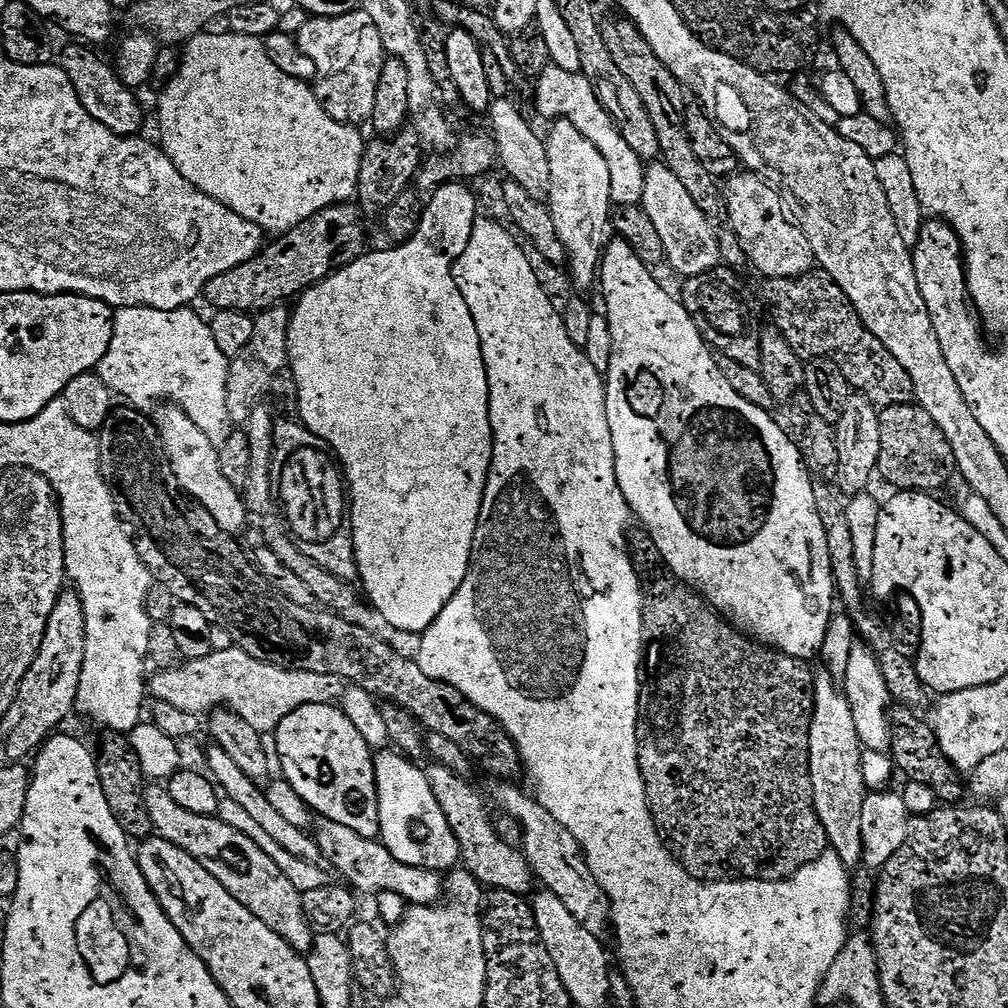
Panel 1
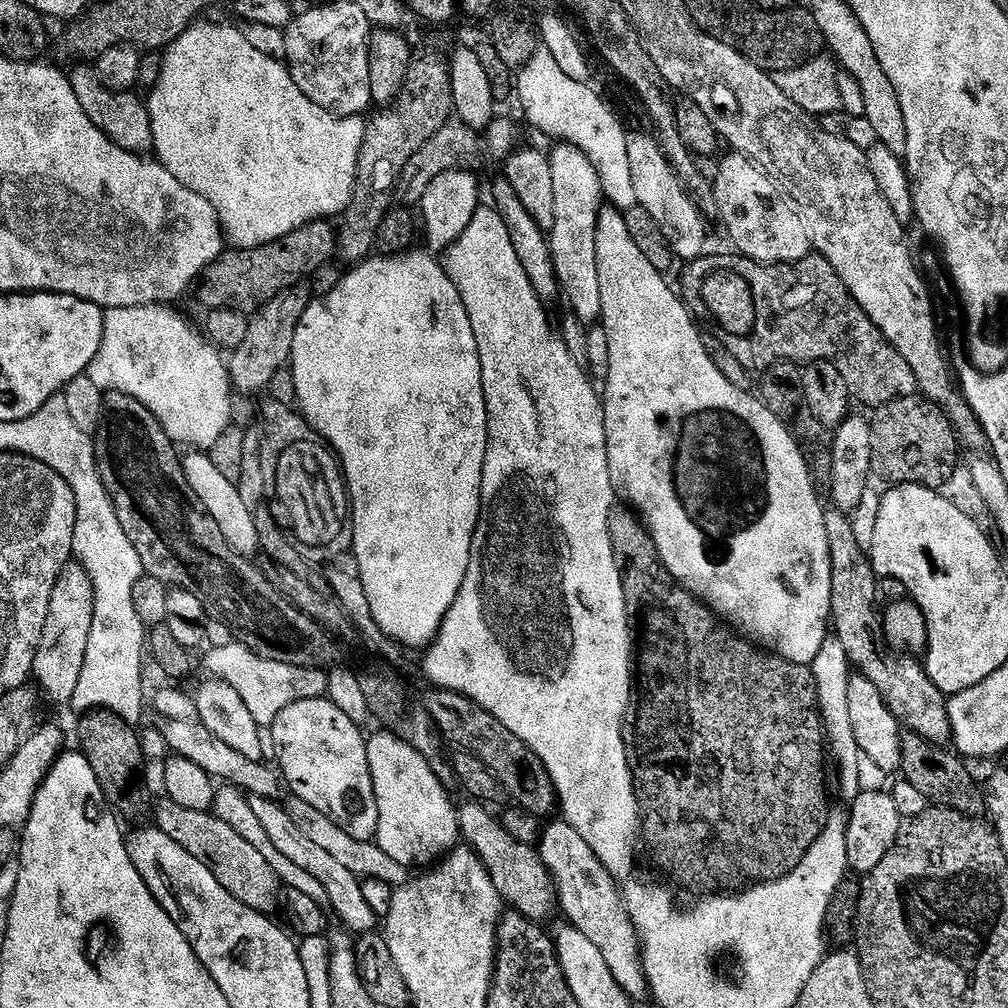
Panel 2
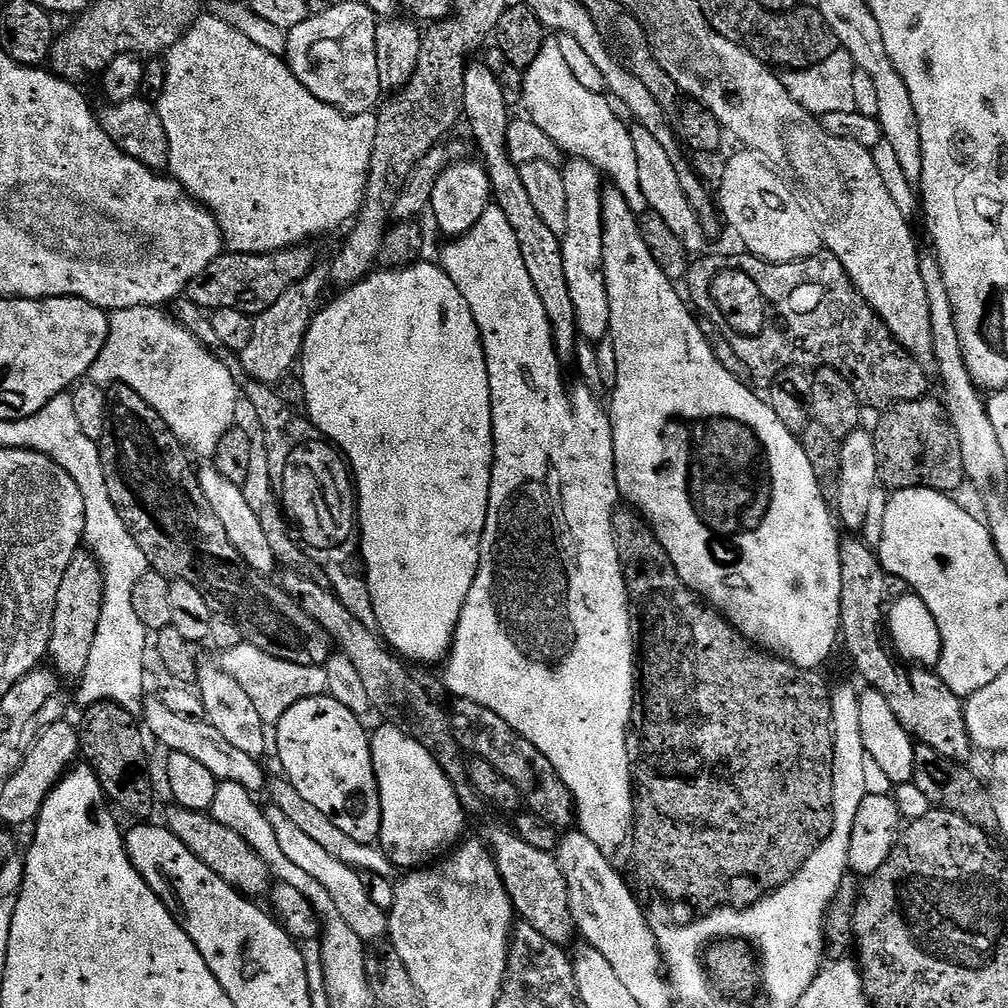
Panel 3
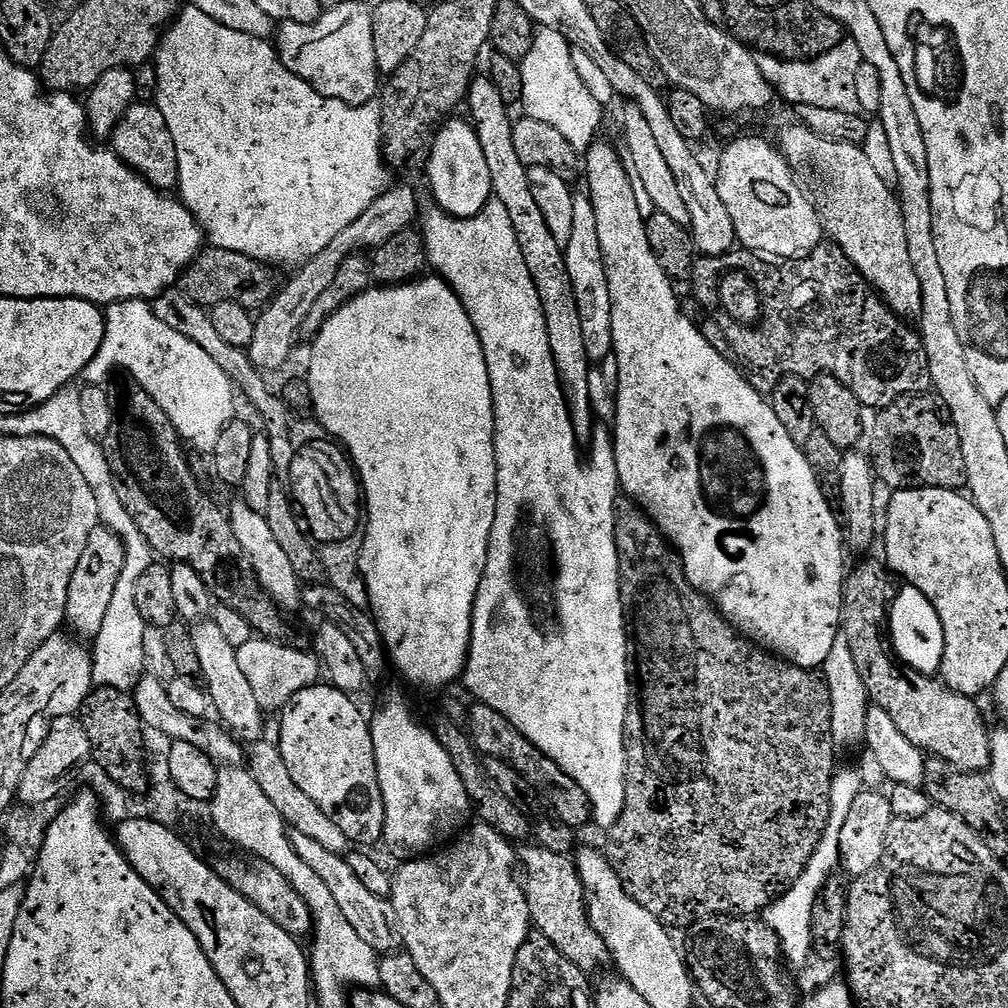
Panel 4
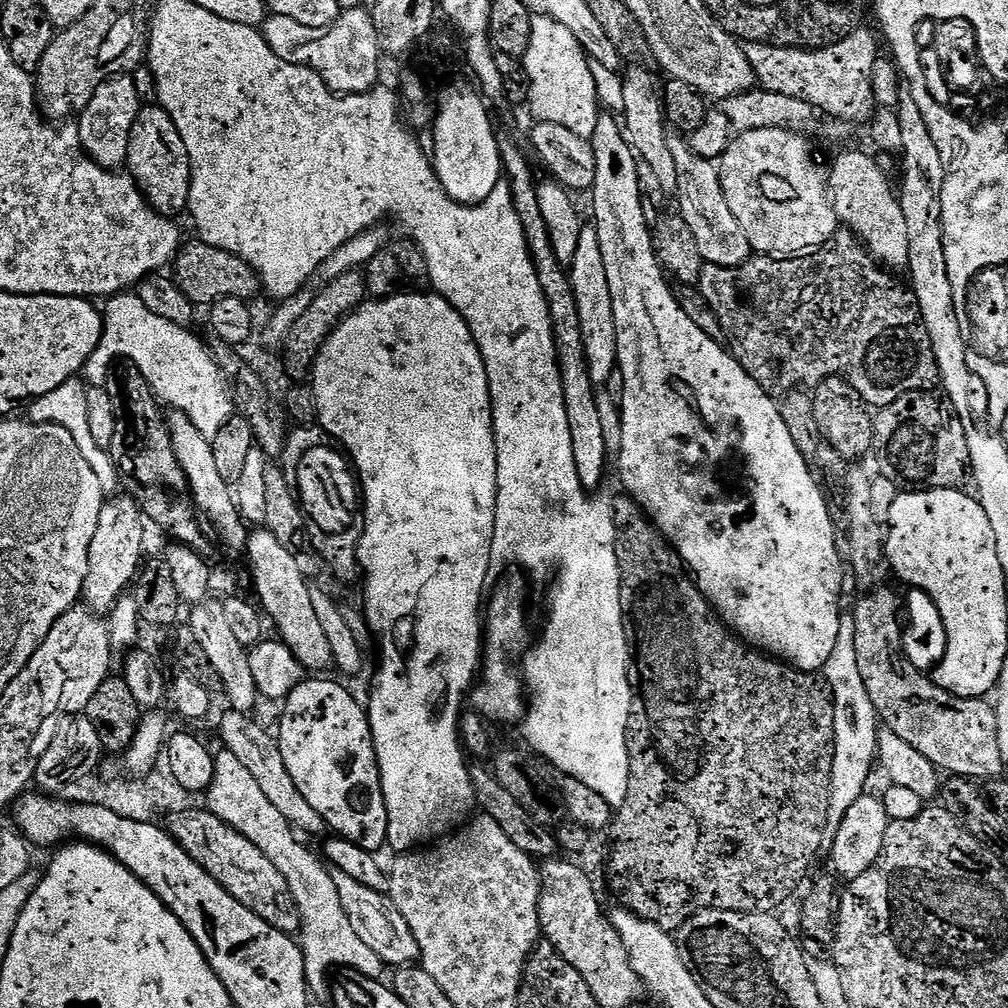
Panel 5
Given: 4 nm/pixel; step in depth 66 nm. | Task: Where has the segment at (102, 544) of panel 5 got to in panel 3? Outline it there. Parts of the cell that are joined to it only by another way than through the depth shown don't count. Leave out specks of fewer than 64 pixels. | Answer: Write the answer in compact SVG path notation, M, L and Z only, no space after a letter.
M81 550L70 562L70 566L66 566L66 574L62 574L62 586L58 586L58 602L54 602L54 622L52 637L48 643L48 656L52 660L51 667L61 677L83 676L86 662L90 658L90 646L94 646L94 634L98 630L103 601L104 570L95 556Z

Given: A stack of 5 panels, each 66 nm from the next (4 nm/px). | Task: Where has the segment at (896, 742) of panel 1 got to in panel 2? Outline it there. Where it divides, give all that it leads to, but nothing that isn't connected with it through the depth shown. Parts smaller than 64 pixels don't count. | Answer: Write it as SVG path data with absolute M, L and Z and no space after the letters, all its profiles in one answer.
M916 732L903 733L900 741L900 772L935 807L949 808L964 815L977 815L984 808L983 797L967 768L969 765L953 751L922 738Z

